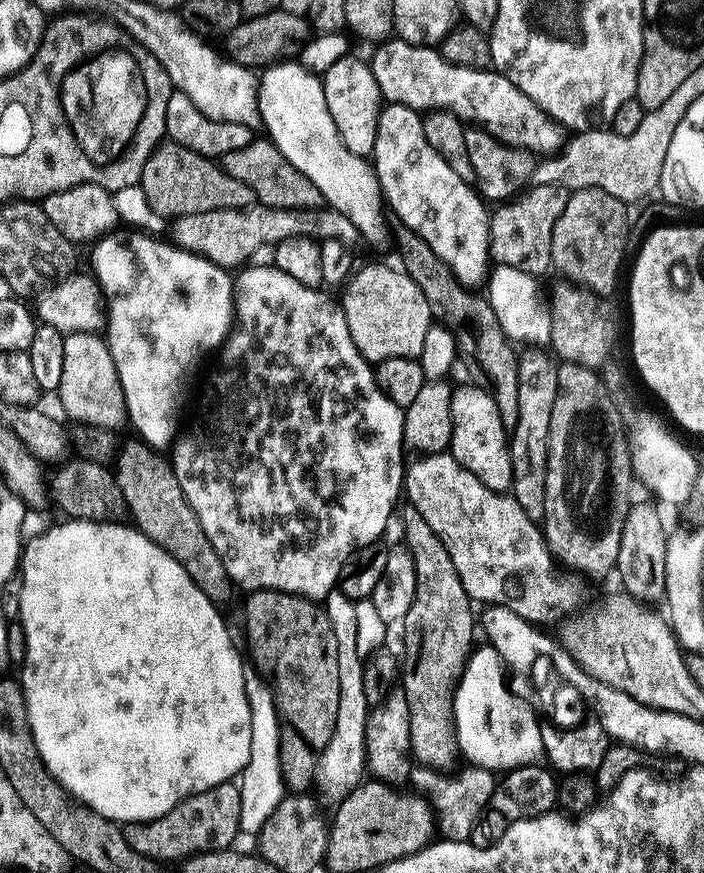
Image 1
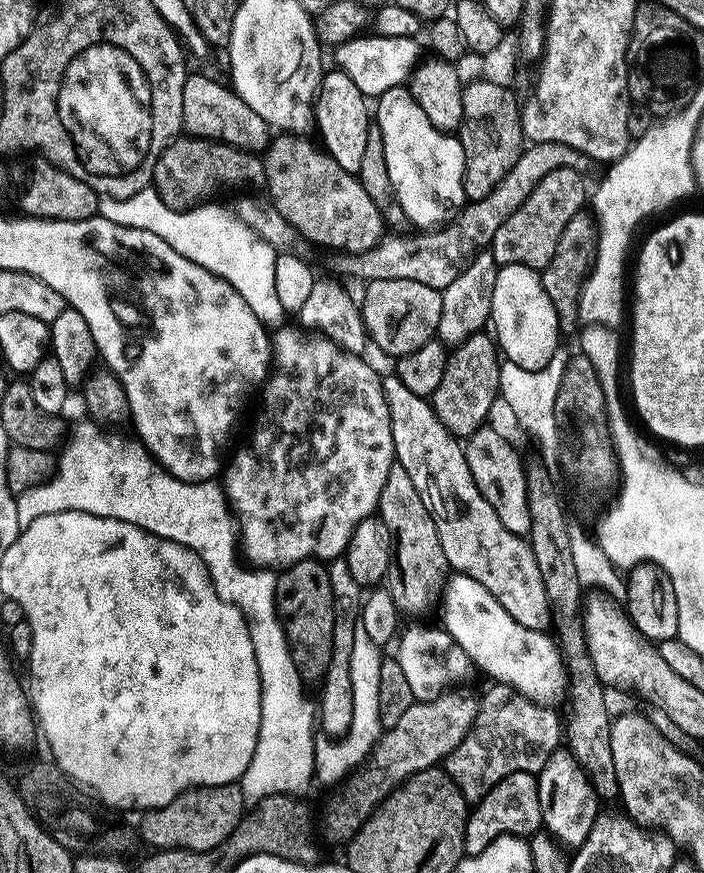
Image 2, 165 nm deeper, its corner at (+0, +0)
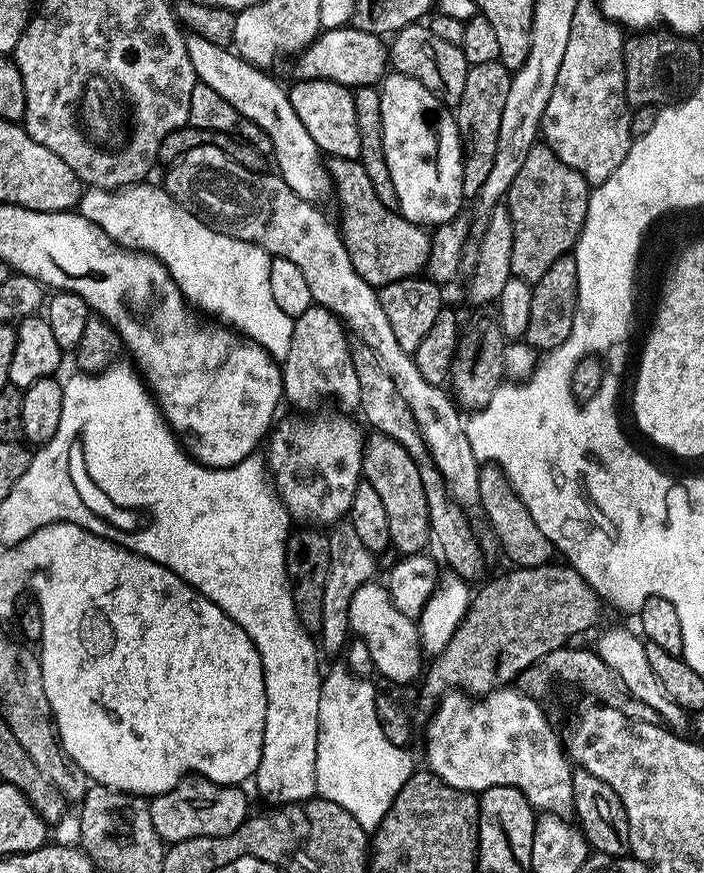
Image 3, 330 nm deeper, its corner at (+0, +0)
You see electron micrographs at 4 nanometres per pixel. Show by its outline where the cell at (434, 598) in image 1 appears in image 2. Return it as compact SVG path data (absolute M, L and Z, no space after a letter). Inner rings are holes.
M393 463L390 474L386 478L386 486L382 488L378 514L386 524L392 524L390 534L396 532L392 539L394 549L394 566L388 569L386 587L391 592L400 614L409 612L412 616L420 616L442 600L442 589L450 577L446 550L442 550L442 542L438 538L438 526L434 526L434 518L428 503L422 494L410 482L410 474L402 470L402 466Z

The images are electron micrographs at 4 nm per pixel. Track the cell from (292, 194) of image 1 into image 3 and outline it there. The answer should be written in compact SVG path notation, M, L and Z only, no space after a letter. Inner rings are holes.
M332 158L326 164L328 174L332 177L334 200L340 203L340 216L344 219L342 235L344 245L352 259L352 265L358 275L373 288L379 290L390 282L416 278L425 271L428 256L431 254L433 237L427 227L410 222L400 215L396 208L387 208L382 202L378 202L378 194L374 194L374 186L370 186L370 178L359 160L347 160L346 158Z

